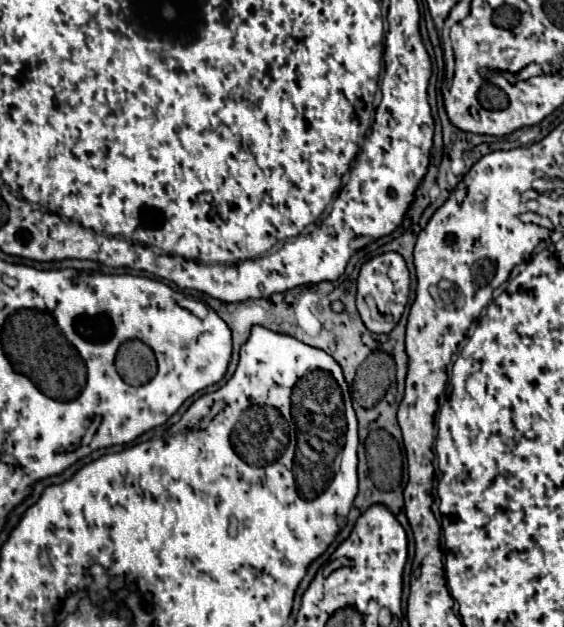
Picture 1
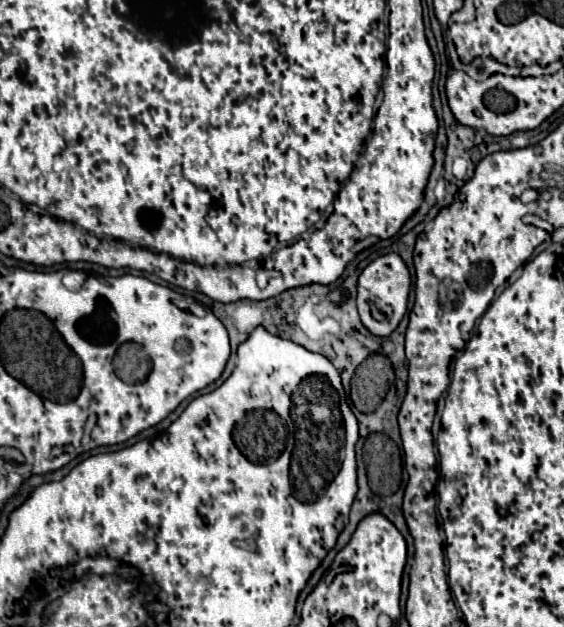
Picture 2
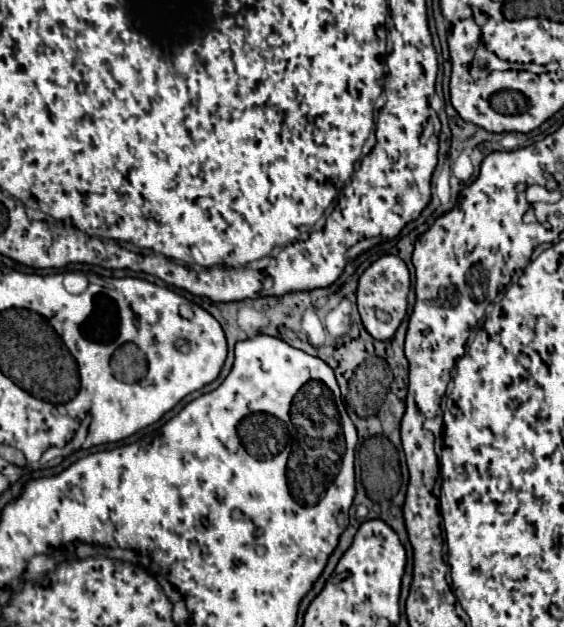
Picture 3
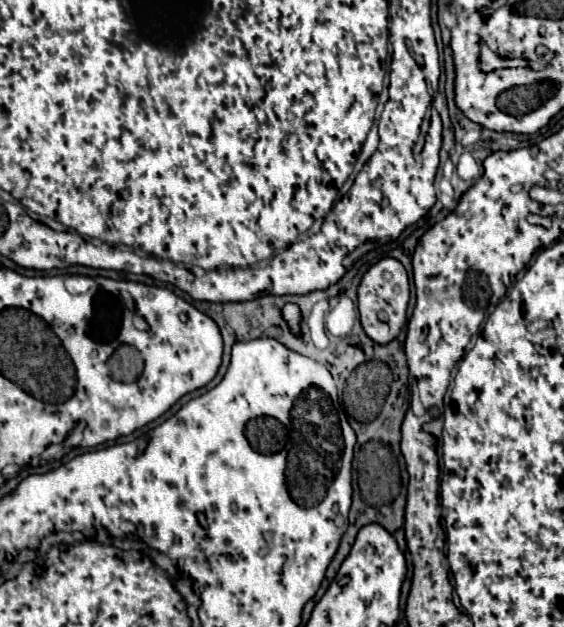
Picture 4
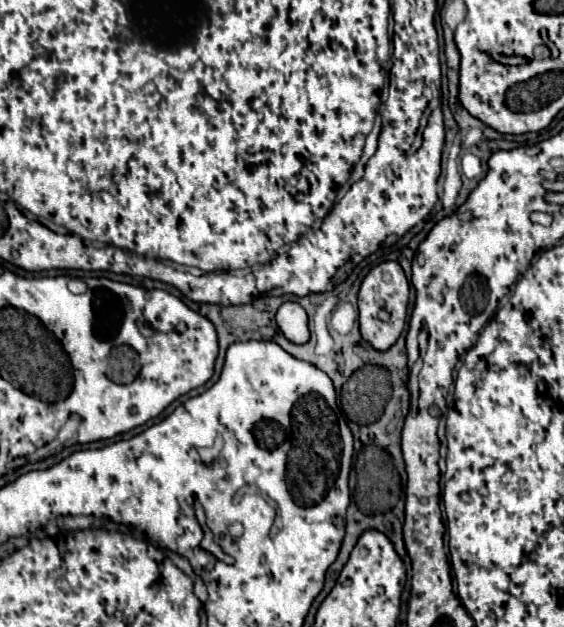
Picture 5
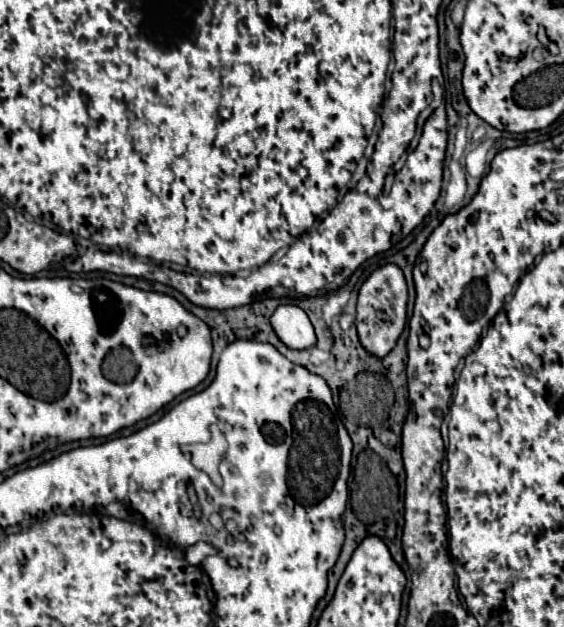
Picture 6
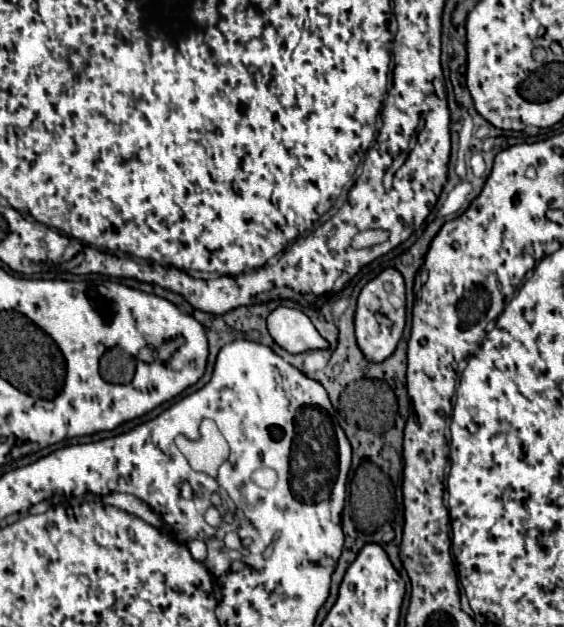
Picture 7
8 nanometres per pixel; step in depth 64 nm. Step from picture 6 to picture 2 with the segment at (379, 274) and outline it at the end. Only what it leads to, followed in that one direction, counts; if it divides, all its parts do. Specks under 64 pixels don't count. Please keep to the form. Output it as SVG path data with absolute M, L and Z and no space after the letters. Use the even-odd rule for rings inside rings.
M398 254L380 256L362 270L358 278L358 312L362 324L374 336L390 336L396 330L402 316L407 312L410 284L412 280L410 280L408 266Z

